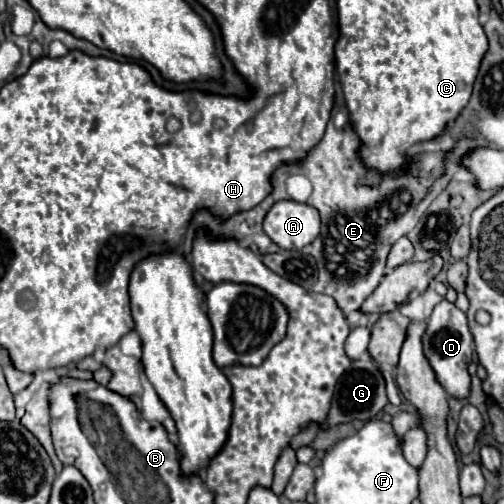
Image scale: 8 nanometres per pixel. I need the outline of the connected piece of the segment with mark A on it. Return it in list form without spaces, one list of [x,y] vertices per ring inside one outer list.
[[[282,200],[268,210],[264,218],[264,232],[284,250],[300,250],[318,236],[320,214],[316,214],[308,204]]]

